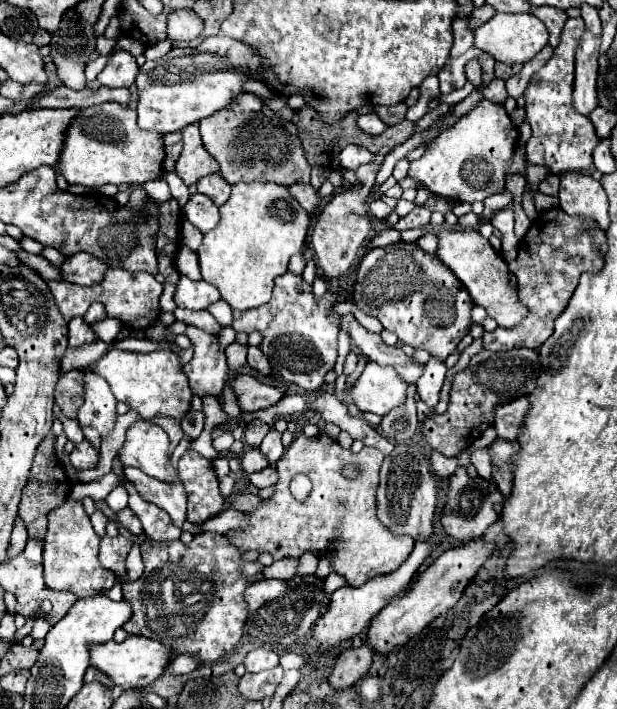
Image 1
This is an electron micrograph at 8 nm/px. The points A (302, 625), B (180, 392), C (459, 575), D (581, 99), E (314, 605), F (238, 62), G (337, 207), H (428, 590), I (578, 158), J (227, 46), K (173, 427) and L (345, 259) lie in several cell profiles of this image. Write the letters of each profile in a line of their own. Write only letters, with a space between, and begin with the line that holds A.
A E
B
C H
D
F J
G L
I
K

